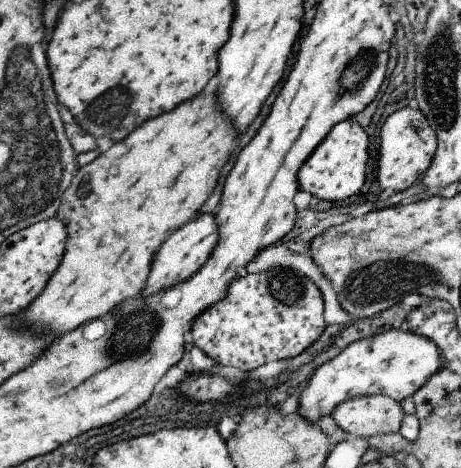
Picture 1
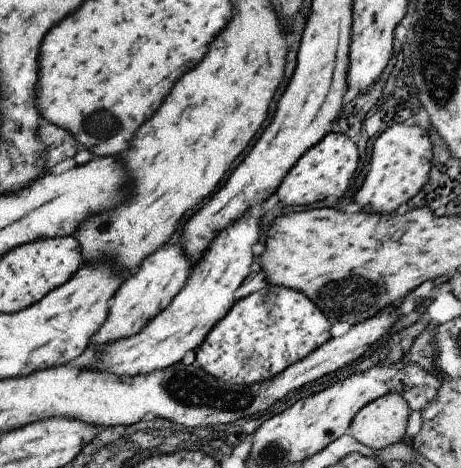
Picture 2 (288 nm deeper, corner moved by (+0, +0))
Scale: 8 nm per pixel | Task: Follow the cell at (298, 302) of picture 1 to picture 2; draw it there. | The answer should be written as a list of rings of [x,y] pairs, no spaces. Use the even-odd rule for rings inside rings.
[[[265,286],[263,290],[235,300],[229,314],[215,324],[215,328],[207,334],[205,342],[195,350],[195,364],[203,368],[217,380],[235,386],[255,386],[259,382],[267,382],[287,370],[289,366],[301,362],[309,354],[313,354],[319,346],[329,342],[329,318],[301,292],[289,290],[283,286]]]

